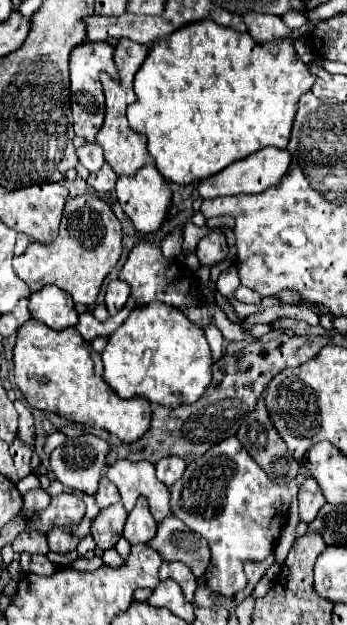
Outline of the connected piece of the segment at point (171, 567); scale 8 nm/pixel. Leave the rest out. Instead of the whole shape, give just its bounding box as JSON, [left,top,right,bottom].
[160,562,196,602]

